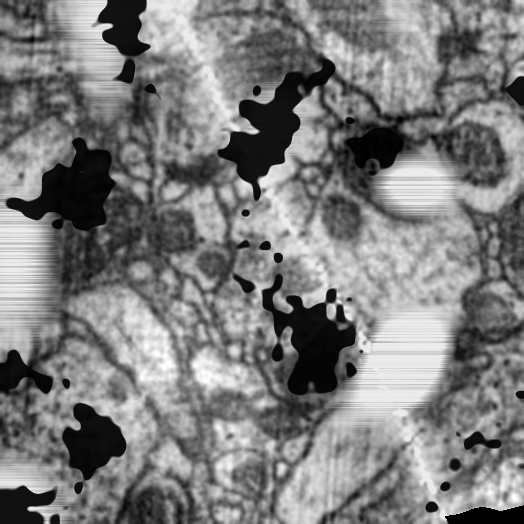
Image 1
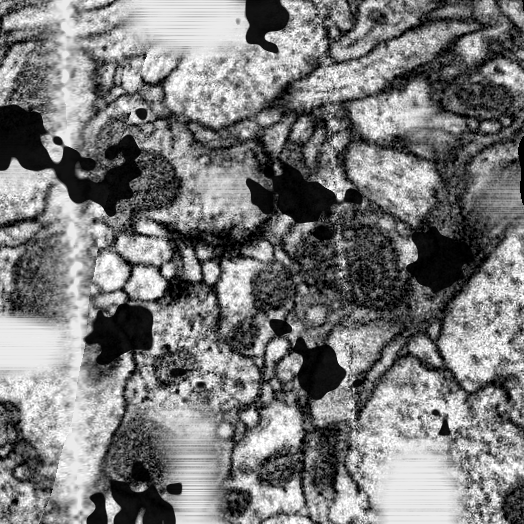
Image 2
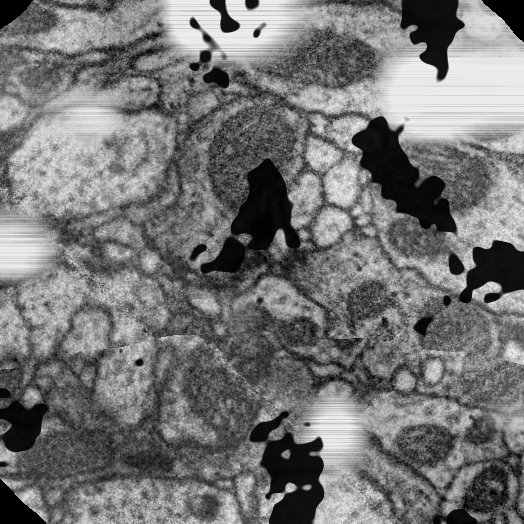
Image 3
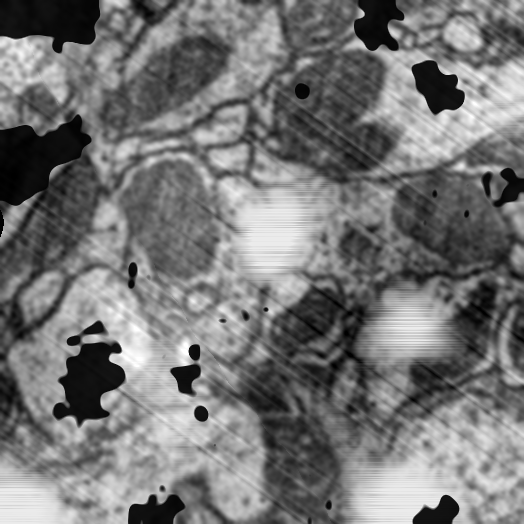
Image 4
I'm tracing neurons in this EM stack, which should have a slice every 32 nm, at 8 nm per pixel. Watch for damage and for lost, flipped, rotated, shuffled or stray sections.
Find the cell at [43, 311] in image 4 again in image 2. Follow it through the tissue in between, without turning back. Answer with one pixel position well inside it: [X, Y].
[155, 63]

